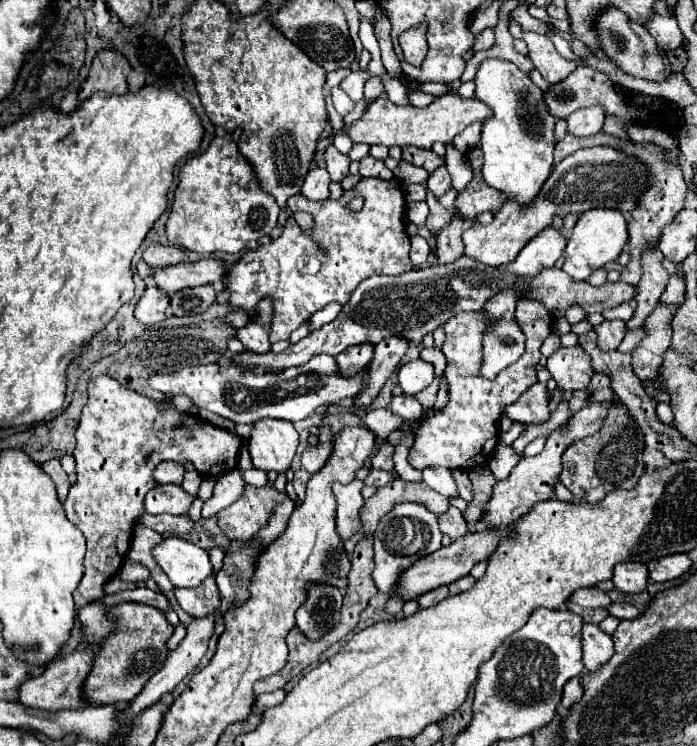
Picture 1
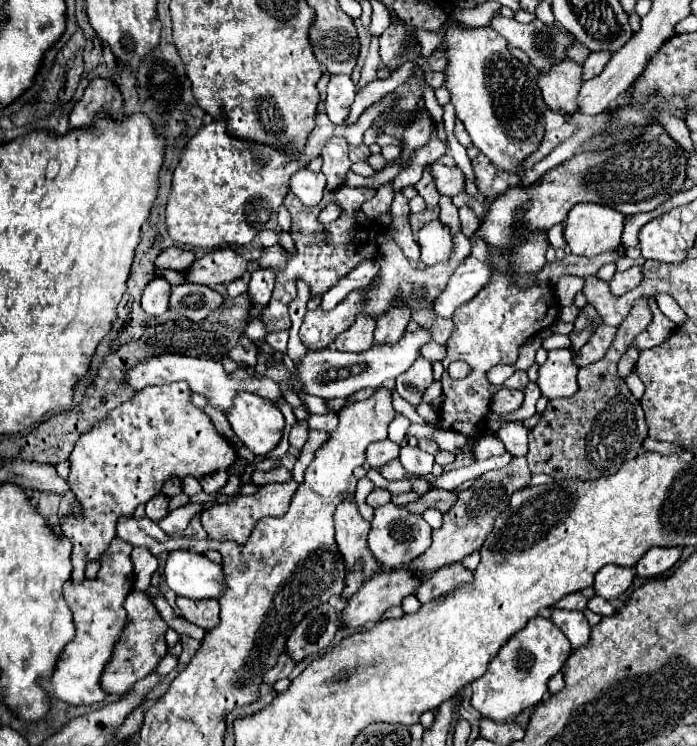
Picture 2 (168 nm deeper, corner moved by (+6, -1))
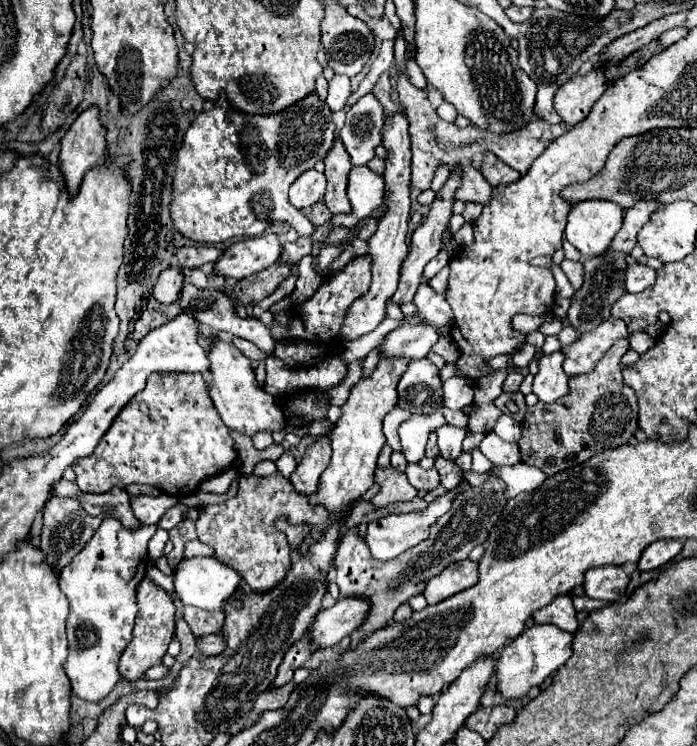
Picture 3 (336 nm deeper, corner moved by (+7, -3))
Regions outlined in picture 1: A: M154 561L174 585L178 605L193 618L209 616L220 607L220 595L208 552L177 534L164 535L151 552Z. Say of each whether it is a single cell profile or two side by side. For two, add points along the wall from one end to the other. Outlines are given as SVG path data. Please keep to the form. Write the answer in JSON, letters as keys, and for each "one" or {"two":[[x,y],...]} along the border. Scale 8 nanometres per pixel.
{"A":{"two":[[213,575],[209,575],[196,587],[175,588]]}}

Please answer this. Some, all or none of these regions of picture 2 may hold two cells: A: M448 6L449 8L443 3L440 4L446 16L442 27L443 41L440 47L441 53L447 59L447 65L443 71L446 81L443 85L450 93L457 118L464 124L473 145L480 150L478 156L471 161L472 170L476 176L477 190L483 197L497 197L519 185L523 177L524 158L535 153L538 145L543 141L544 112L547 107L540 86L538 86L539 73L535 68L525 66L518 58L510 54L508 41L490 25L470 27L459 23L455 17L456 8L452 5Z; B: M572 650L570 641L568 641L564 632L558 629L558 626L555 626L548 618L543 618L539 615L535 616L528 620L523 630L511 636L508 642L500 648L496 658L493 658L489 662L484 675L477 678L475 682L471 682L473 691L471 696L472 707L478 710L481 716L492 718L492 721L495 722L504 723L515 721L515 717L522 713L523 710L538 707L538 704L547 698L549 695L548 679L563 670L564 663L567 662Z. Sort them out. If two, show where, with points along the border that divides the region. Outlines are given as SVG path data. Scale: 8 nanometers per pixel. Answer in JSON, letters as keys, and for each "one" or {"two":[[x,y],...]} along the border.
{"A":{"two":[[480,153],[483,153],[501,171],[516,172],[521,176]]},"B":"one"}

